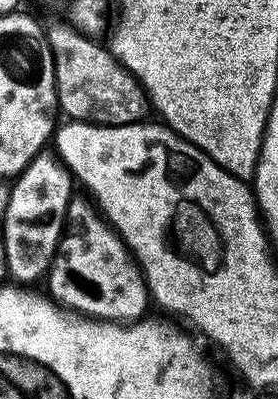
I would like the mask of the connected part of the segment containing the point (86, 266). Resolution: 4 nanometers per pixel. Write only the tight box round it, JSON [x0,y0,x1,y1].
[48,217,148,323]

